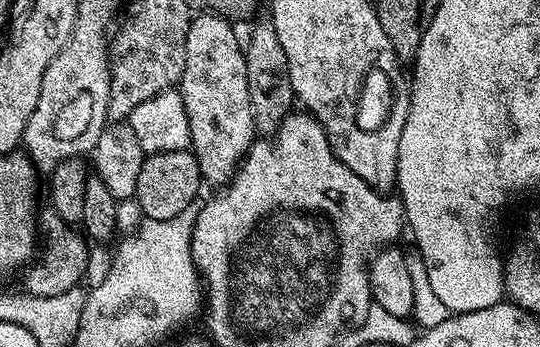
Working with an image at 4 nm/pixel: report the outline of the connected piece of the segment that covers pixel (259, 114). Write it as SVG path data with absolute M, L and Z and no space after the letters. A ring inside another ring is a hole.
M262 16L262 19L259 17L252 27L254 28L249 40L248 38L246 40L244 54L253 124L259 135L272 136L291 113L296 101L292 90L291 75L288 72L288 60L276 35L275 24L269 20L269 17Z

